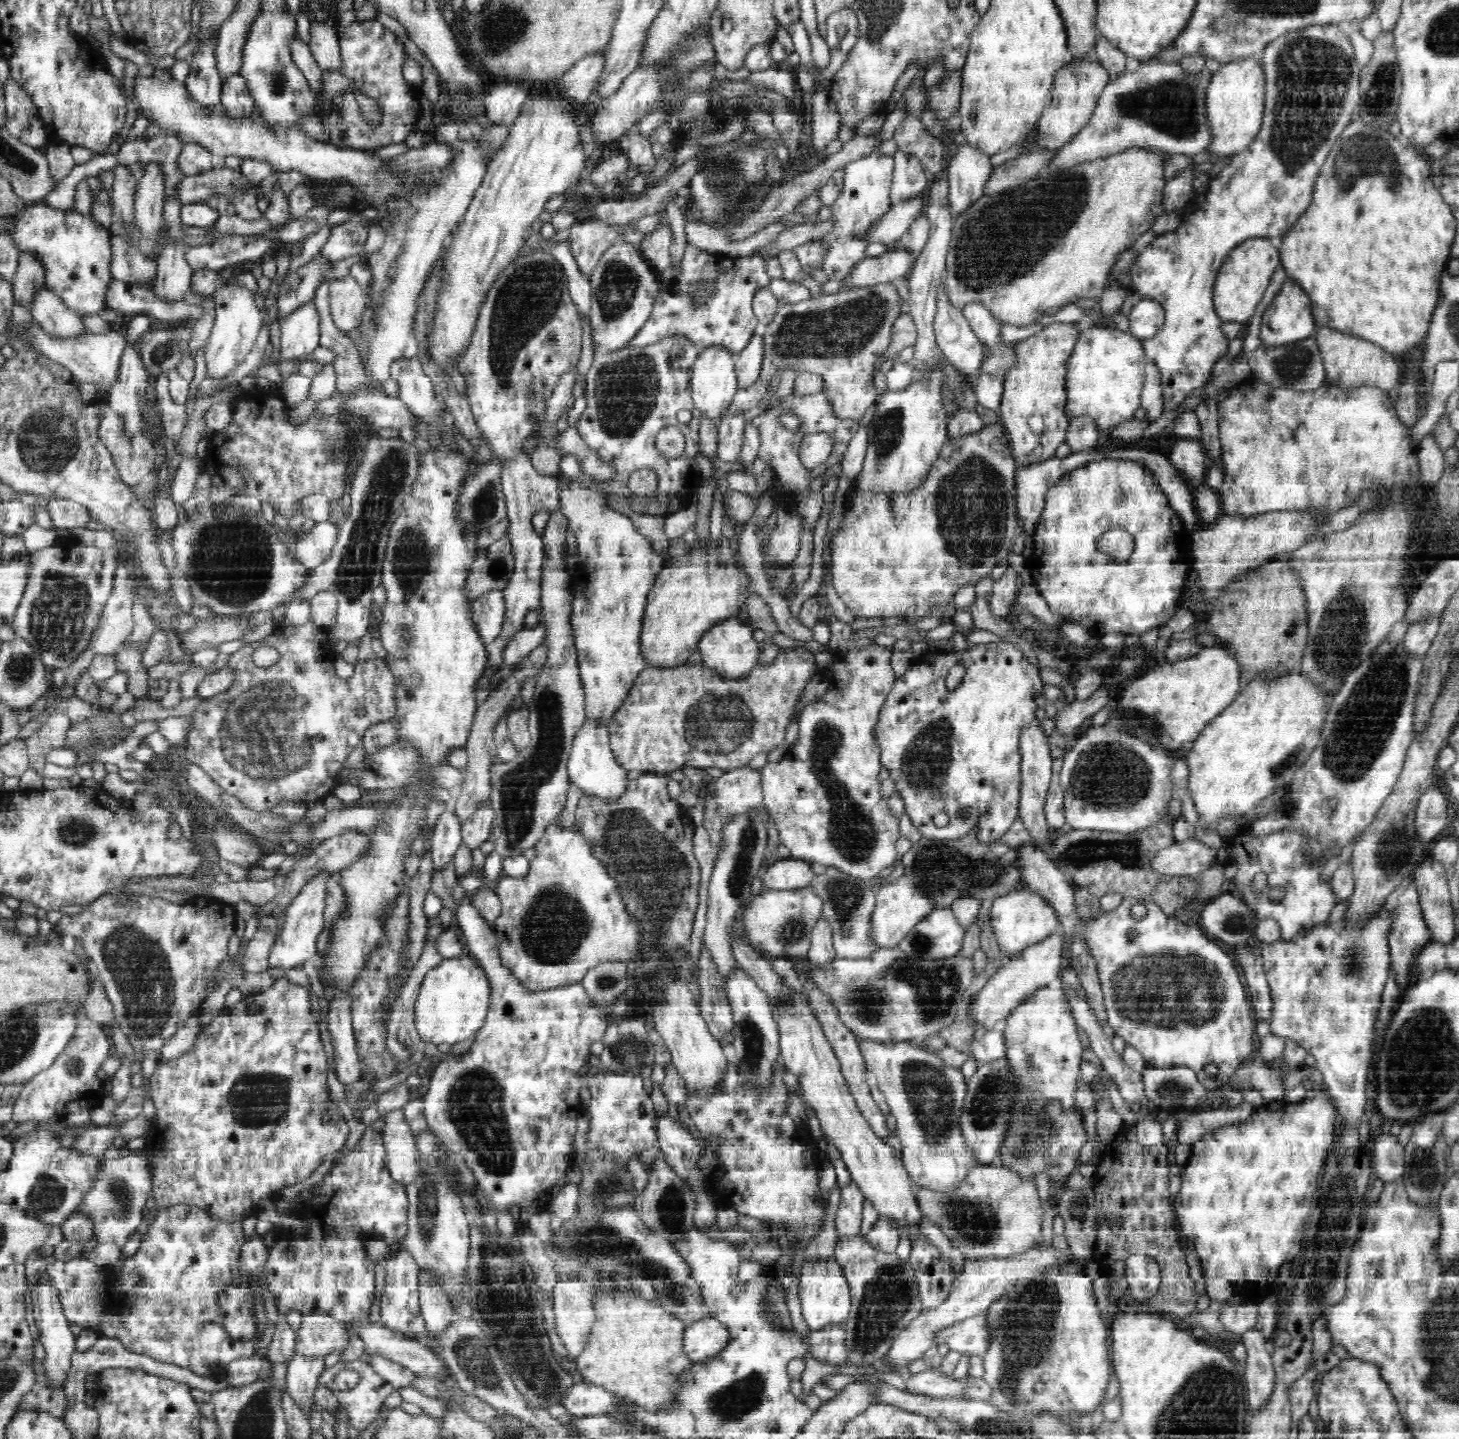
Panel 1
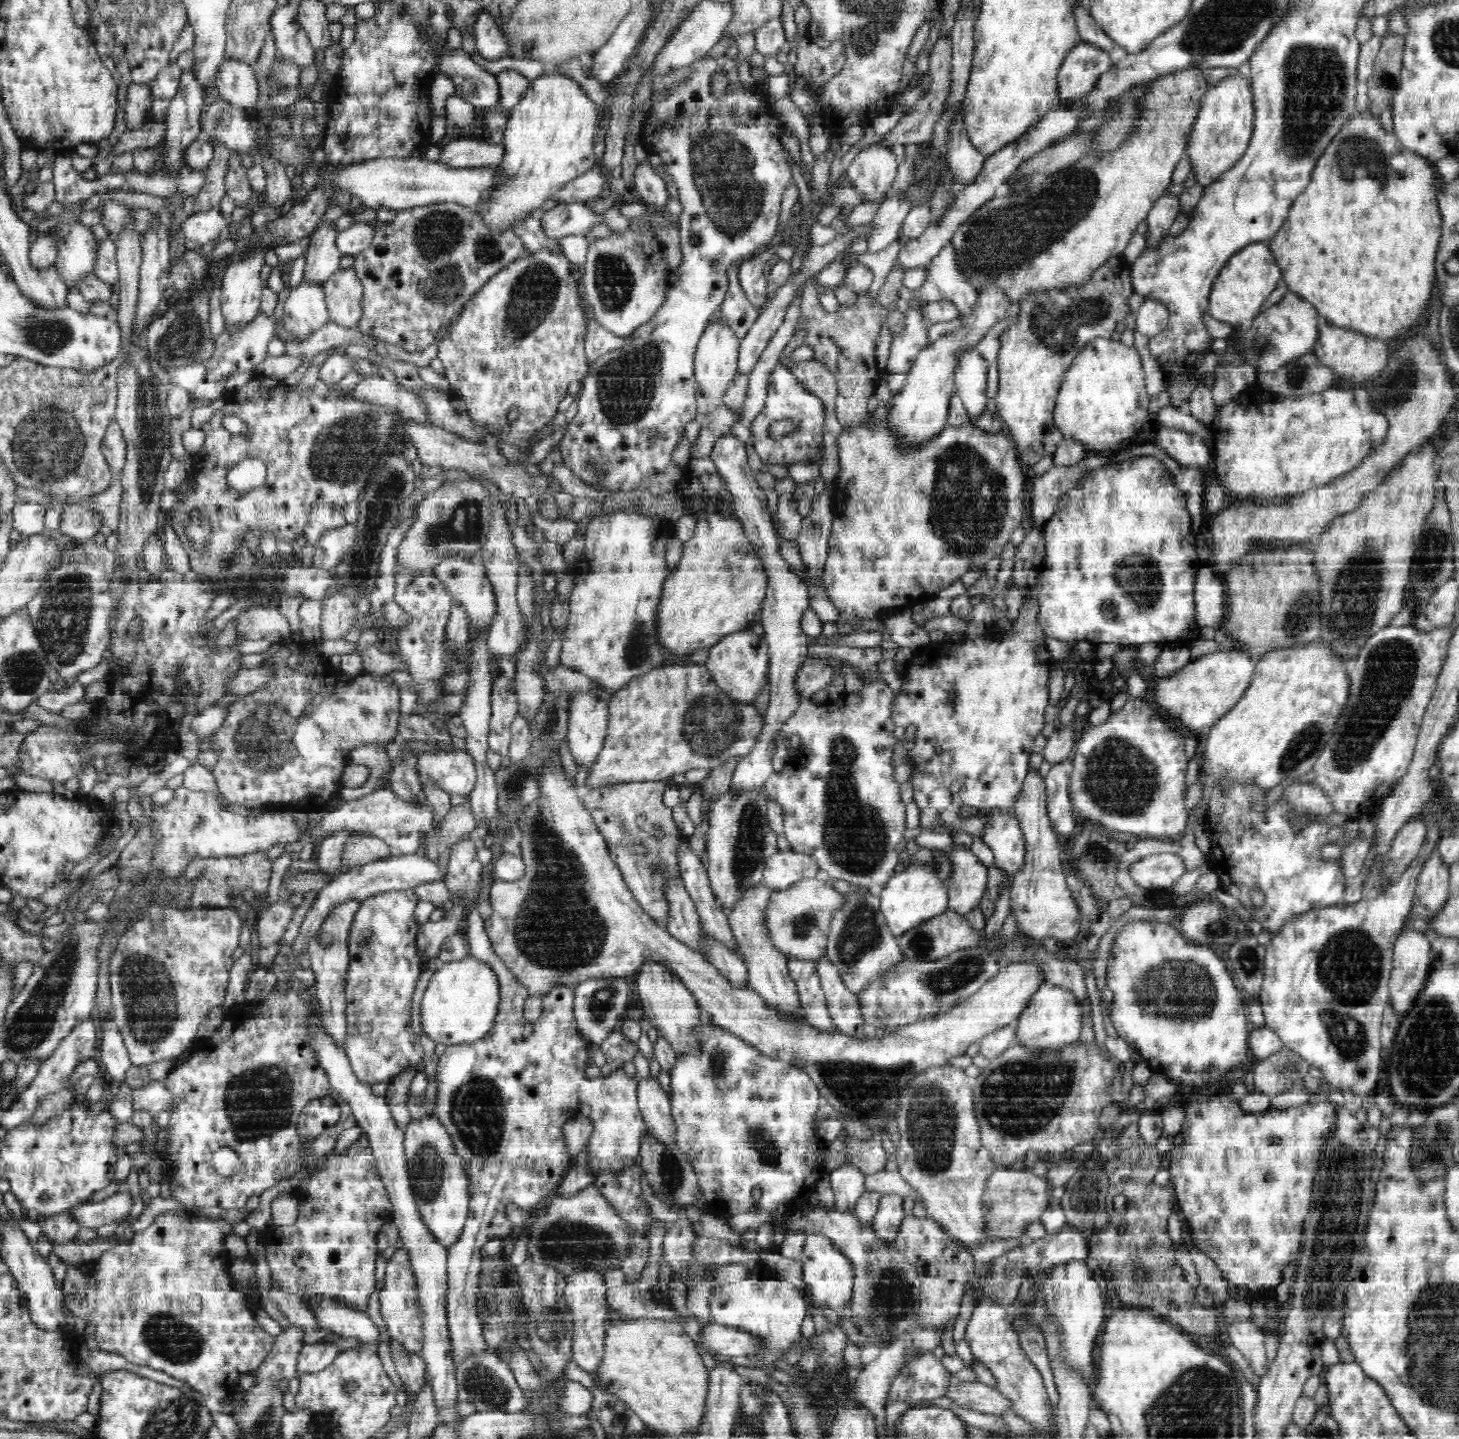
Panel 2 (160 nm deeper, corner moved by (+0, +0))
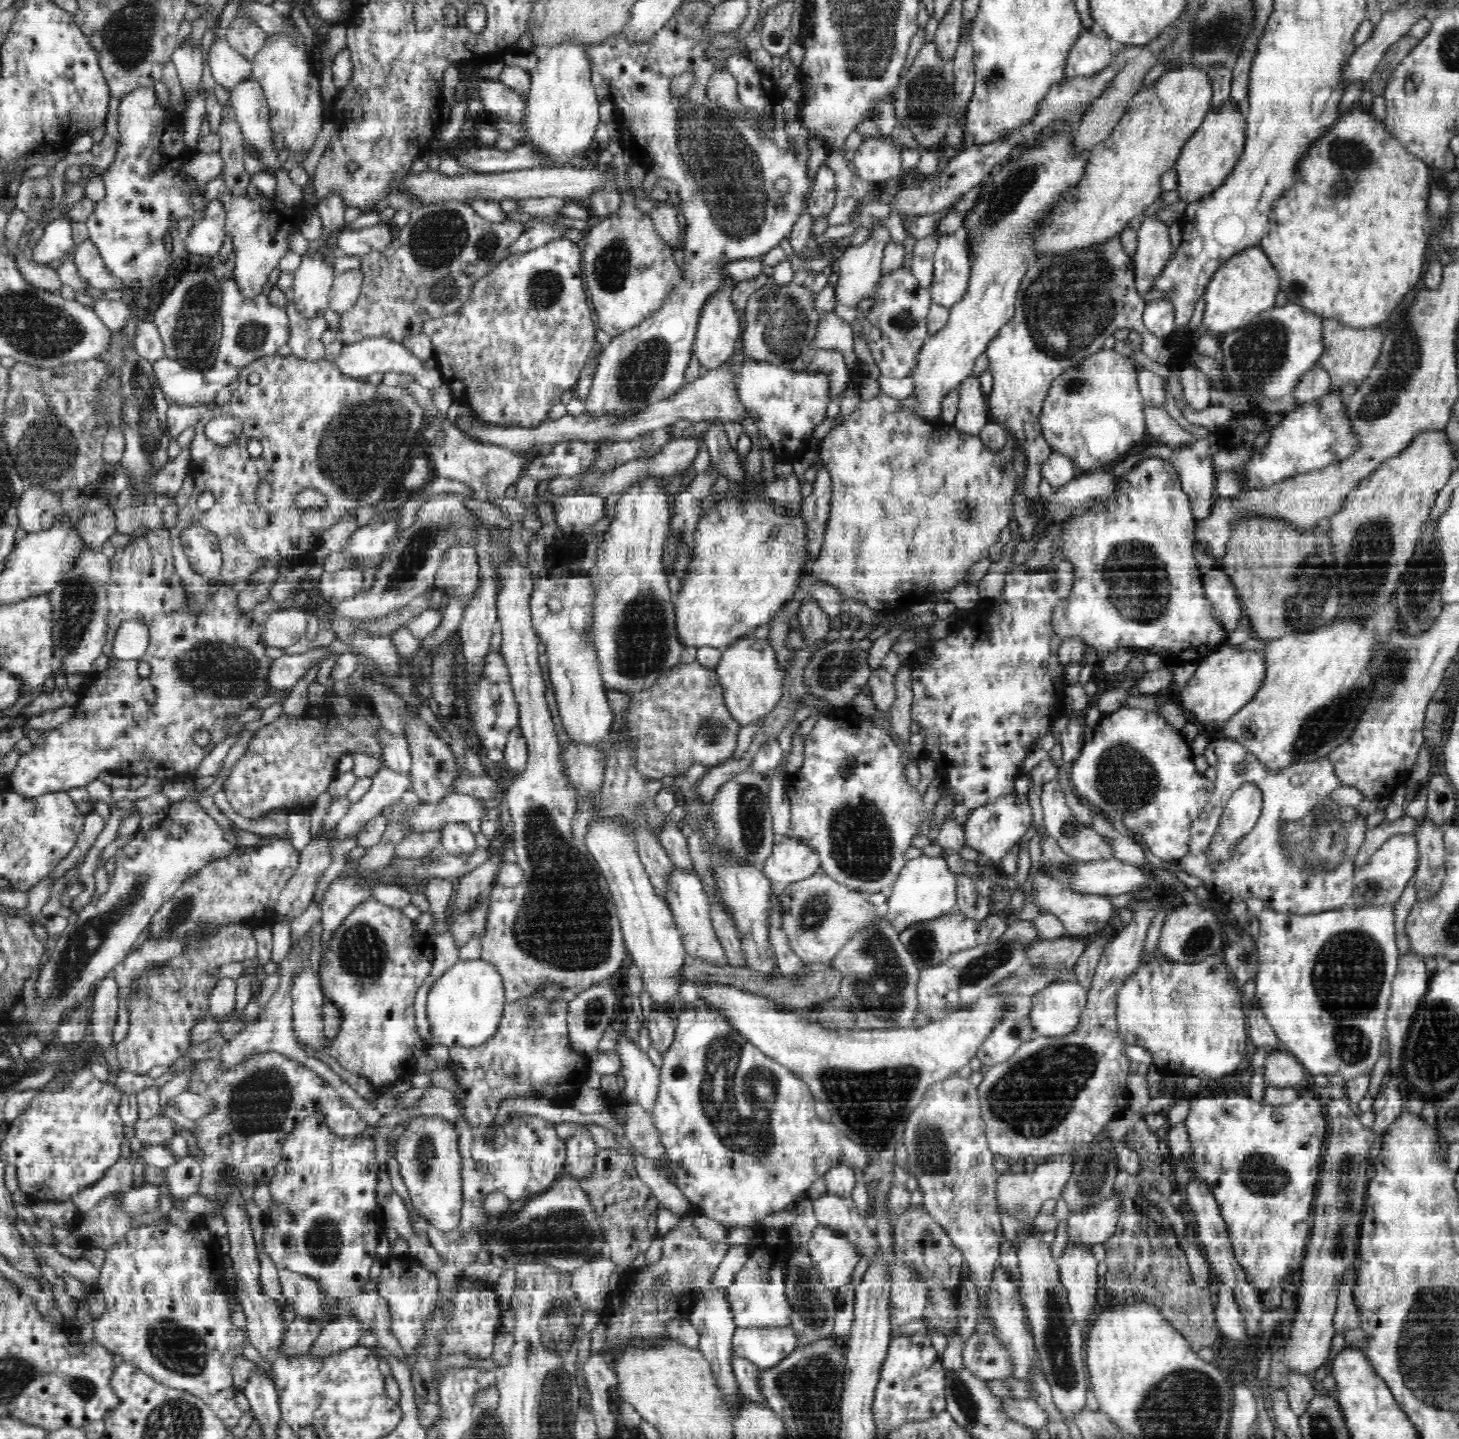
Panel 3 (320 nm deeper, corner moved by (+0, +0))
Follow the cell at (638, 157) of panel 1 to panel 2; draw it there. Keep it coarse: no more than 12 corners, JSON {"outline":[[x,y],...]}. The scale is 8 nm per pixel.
{"outline":[[648,161],[638,163],[635,191],[641,201],[658,210],[670,195]]}

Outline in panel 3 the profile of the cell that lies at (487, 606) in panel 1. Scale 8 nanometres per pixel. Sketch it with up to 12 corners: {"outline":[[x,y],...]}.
{"outline":[[475,548],[444,553],[435,585],[465,608],[480,580]]}

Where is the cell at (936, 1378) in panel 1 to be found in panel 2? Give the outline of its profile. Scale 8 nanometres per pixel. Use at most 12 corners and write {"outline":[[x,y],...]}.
{"outline":[[980,1381],[948,1384],[946,1396],[968,1410],[1001,1416],[1012,1405]]}

